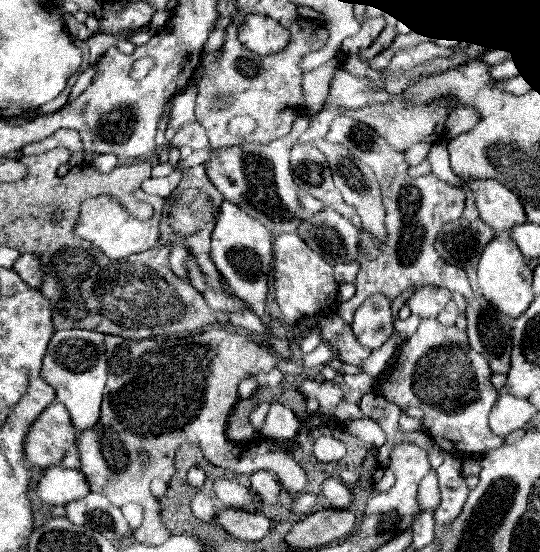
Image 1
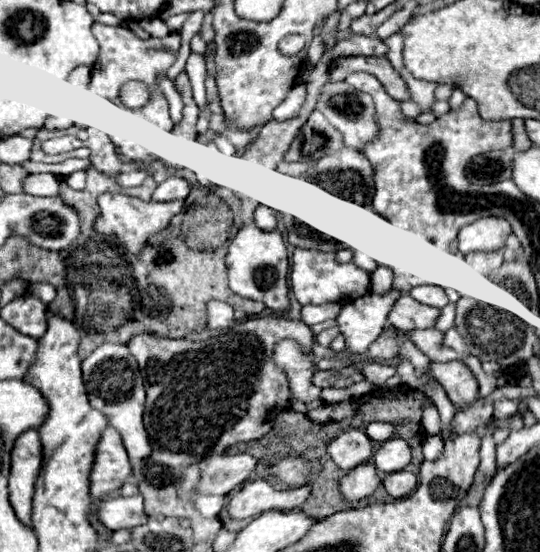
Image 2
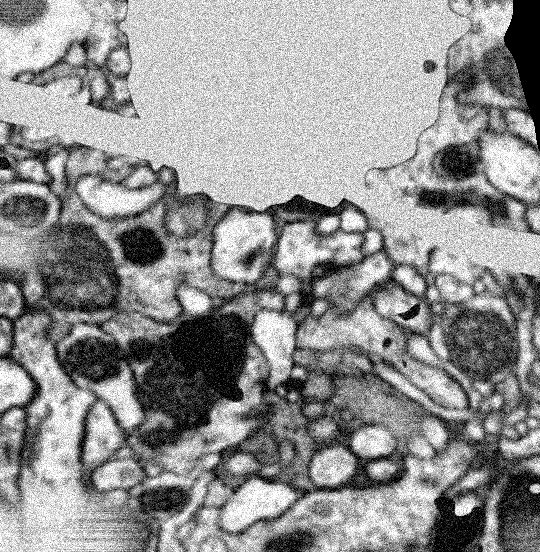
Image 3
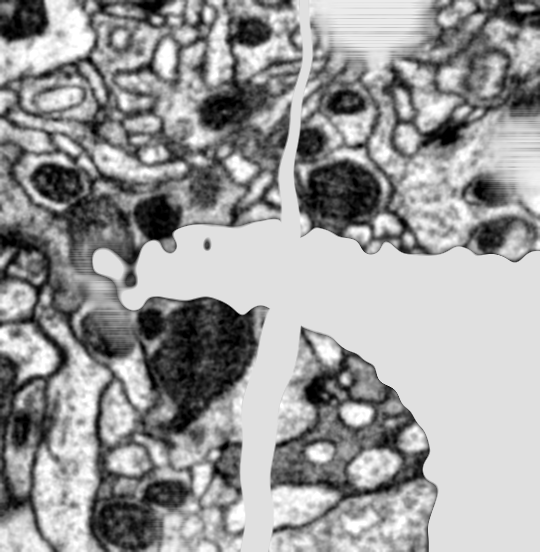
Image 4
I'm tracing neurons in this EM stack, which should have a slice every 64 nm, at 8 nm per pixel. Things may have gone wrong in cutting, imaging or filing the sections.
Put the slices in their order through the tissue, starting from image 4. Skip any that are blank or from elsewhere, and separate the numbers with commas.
4, 3, 2, 1

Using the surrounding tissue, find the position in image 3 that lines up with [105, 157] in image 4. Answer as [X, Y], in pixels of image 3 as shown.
[83, 183]

